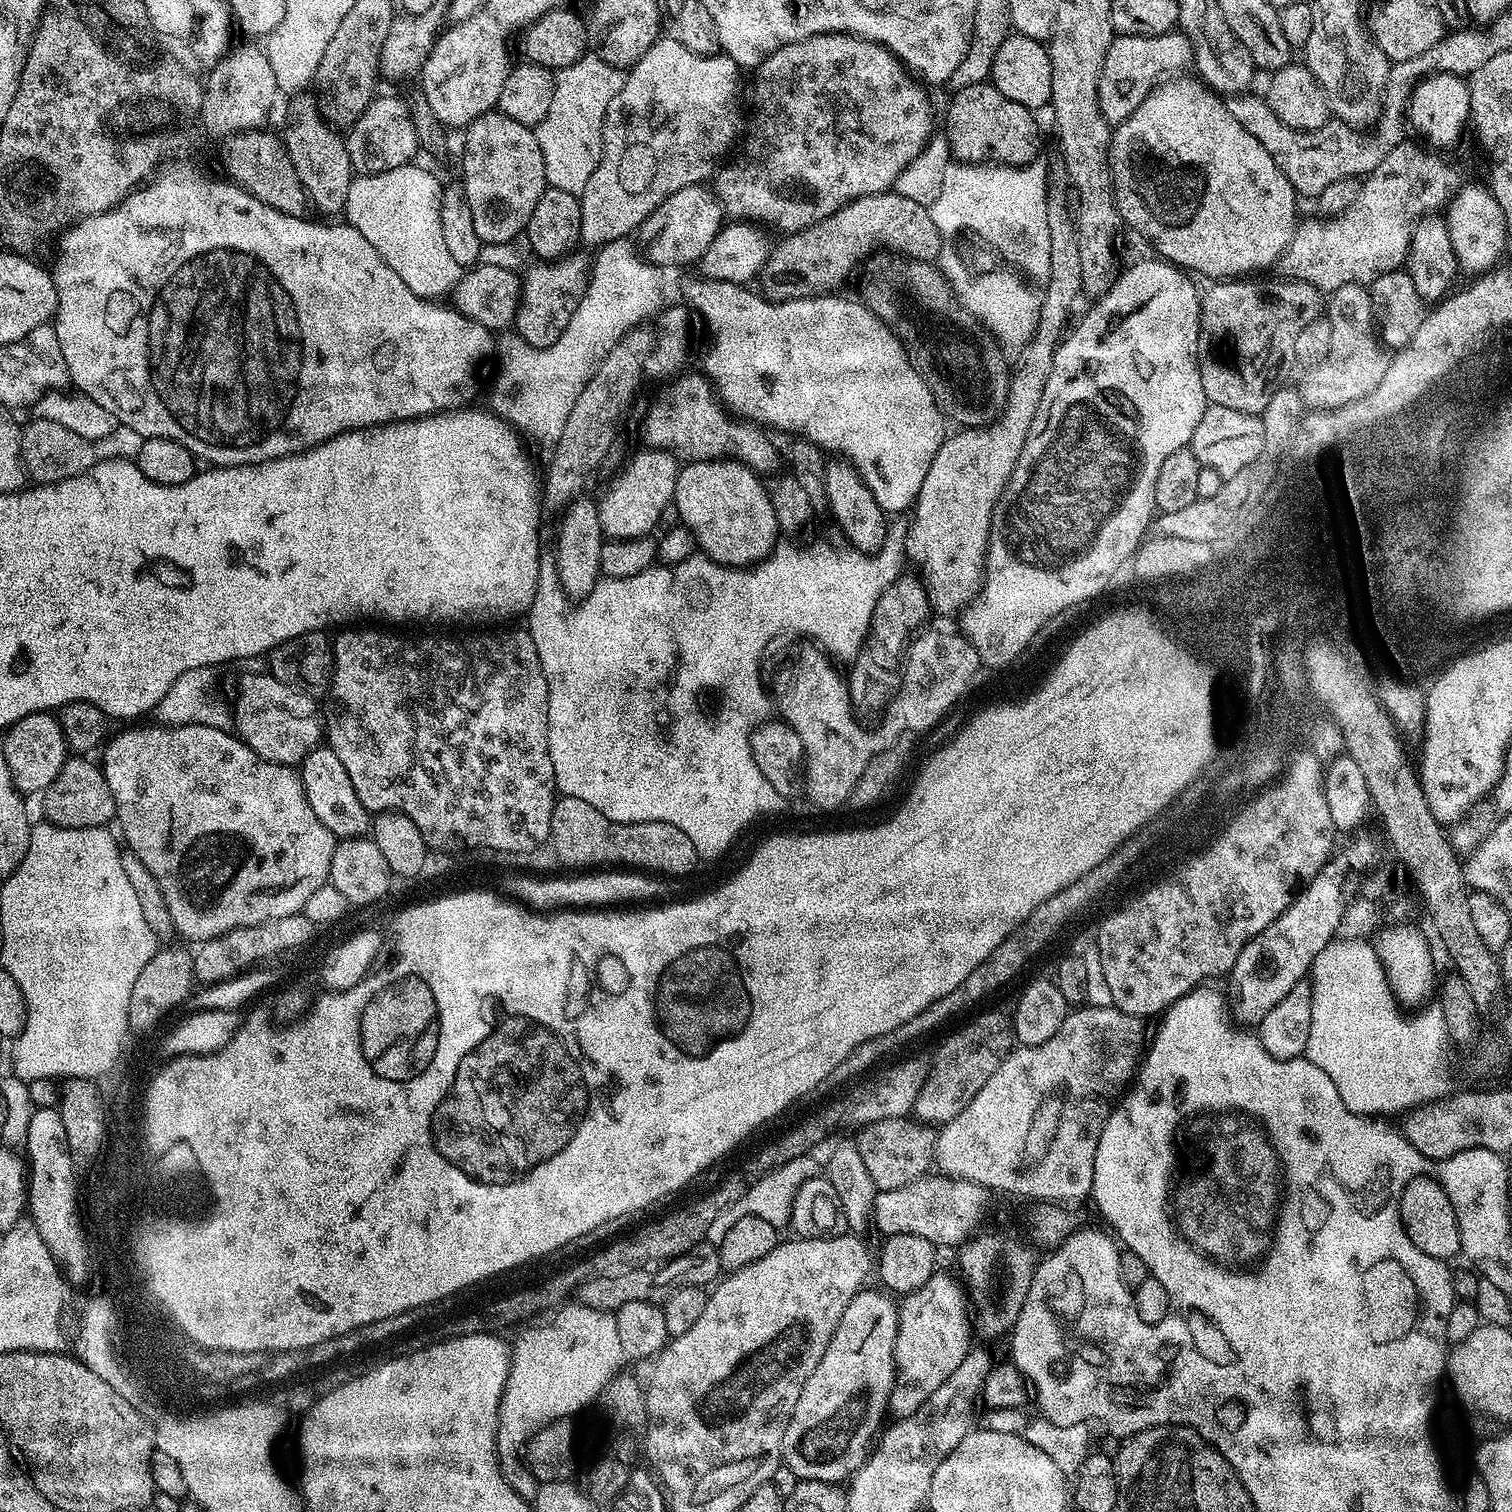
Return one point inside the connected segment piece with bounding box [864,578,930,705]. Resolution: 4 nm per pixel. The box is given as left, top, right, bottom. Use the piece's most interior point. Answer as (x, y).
(901, 611)

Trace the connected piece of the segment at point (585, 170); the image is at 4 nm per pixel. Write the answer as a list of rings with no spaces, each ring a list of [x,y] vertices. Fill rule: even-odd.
[[[586,54],[578,62],[555,73],[554,99],[550,114],[535,125],[538,146],[542,146],[542,162],[546,162],[549,185],[558,190],[583,193],[590,174],[604,156],[604,119],[610,102],[622,90],[625,73],[602,58]]]

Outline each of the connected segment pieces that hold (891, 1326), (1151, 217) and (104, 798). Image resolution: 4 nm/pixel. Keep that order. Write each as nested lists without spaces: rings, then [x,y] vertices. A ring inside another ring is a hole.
[[[861,1290],[850,1306],[846,1306],[846,1314],[842,1314],[826,1346],[826,1354],[822,1354],[818,1366],[814,1366],[814,1374],[806,1378],[806,1386],[802,1386],[802,1394],[798,1394],[798,1406],[794,1406],[794,1414],[786,1426],[780,1455],[782,1464],[789,1467],[798,1480],[817,1480],[834,1485],[847,1481],[868,1460],[885,1423],[884,1415],[890,1412],[896,1385],[896,1335],[900,1318],[891,1295],[868,1291]]]
[[[1184,78],[1161,83],[1158,91],[1146,97],[1142,106],[1138,106],[1138,110],[1134,110],[1134,114],[1130,114],[1126,122],[1115,125],[1110,155],[1114,194],[1121,221],[1127,226],[1129,224],[1142,239],[1149,240],[1156,247],[1155,255],[1167,260],[1169,264],[1175,264],[1176,267],[1184,269],[1189,274],[1195,274],[1197,277],[1198,275],[1209,276],[1209,281],[1212,282],[1224,282],[1229,278],[1244,278],[1249,274],[1260,274],[1263,268],[1268,268],[1271,264],[1273,267],[1290,246],[1298,223],[1296,192],[1290,186],[1286,174],[1282,174],[1282,170],[1274,162],[1274,158],[1266,154],[1262,142],[1258,142],[1254,134],[1242,130],[1242,126],[1238,126],[1238,120],[1230,114],[1227,103],[1199,79],[1193,78],[1189,84],[1184,81]]]
[[[76,754],[58,770],[58,778],[42,793],[44,816],[49,825],[58,828],[102,828],[116,820],[116,803],[99,763],[91,764],[88,758]]]

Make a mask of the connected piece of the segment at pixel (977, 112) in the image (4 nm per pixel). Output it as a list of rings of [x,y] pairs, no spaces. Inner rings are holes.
[[[990,82],[955,89],[951,93],[949,113],[942,120],[942,131],[947,136],[951,155],[965,164],[1031,163],[1040,148],[1040,128],[1036,125],[1033,109],[1010,102]]]

